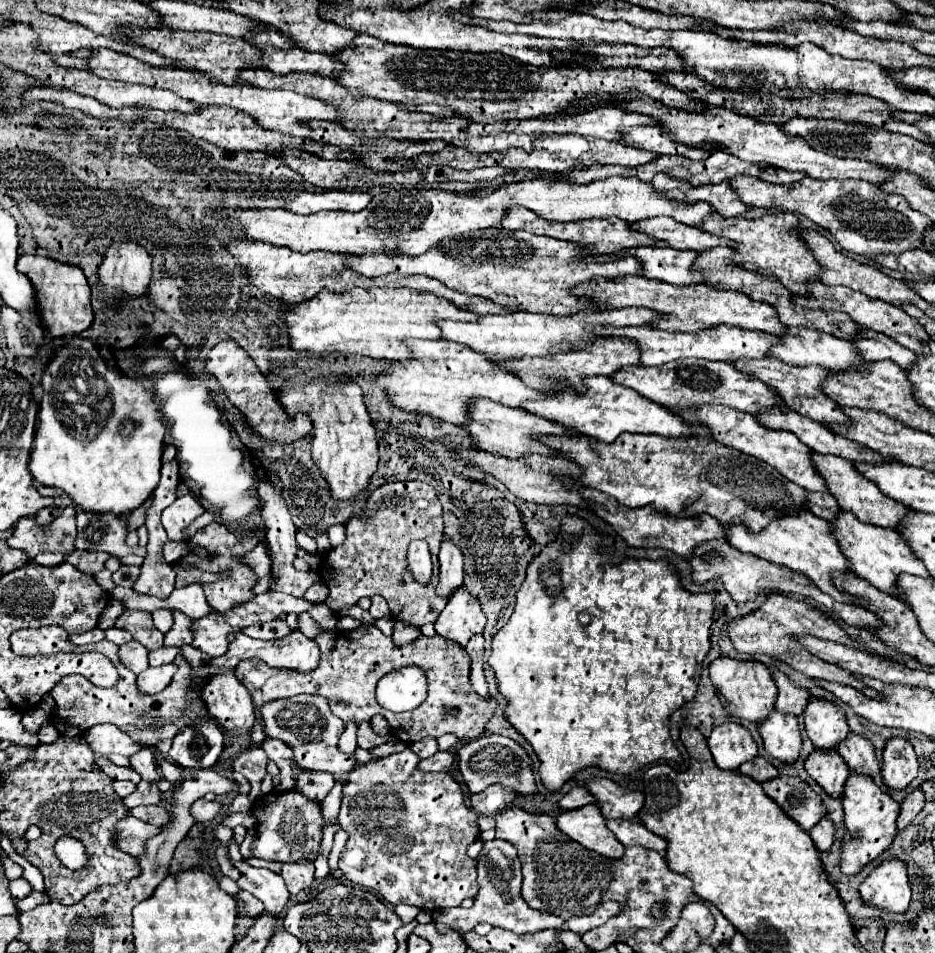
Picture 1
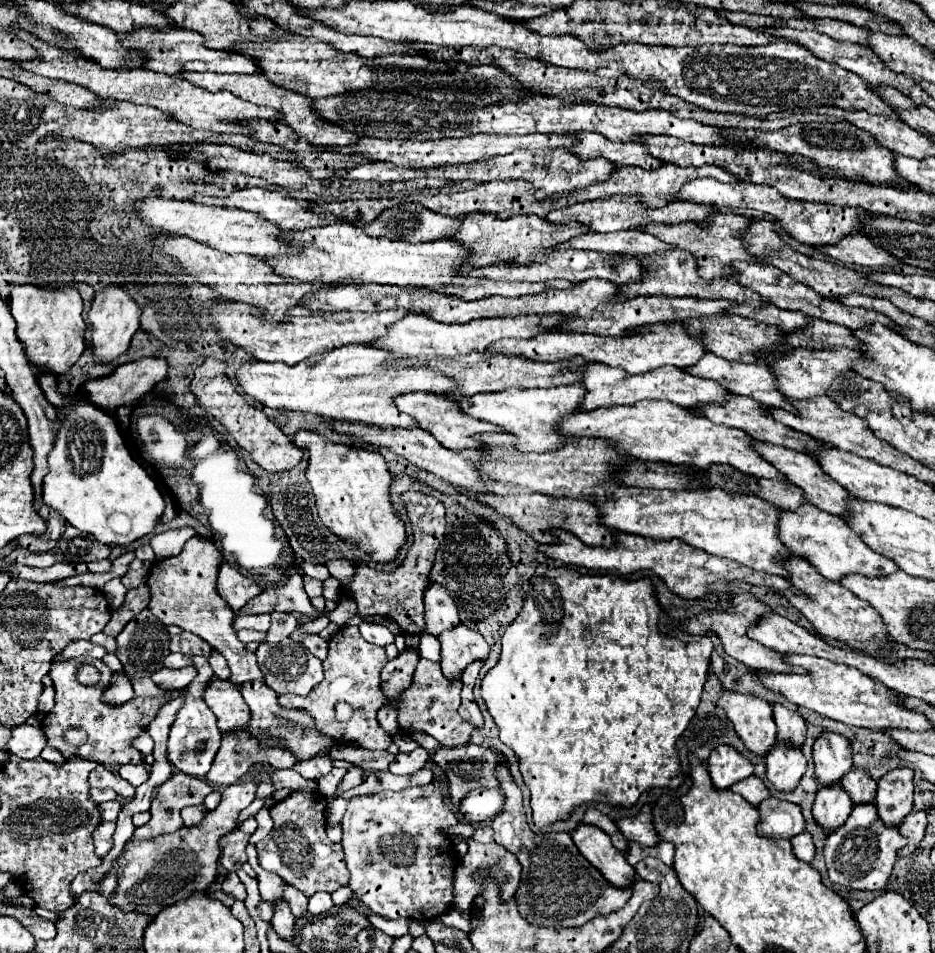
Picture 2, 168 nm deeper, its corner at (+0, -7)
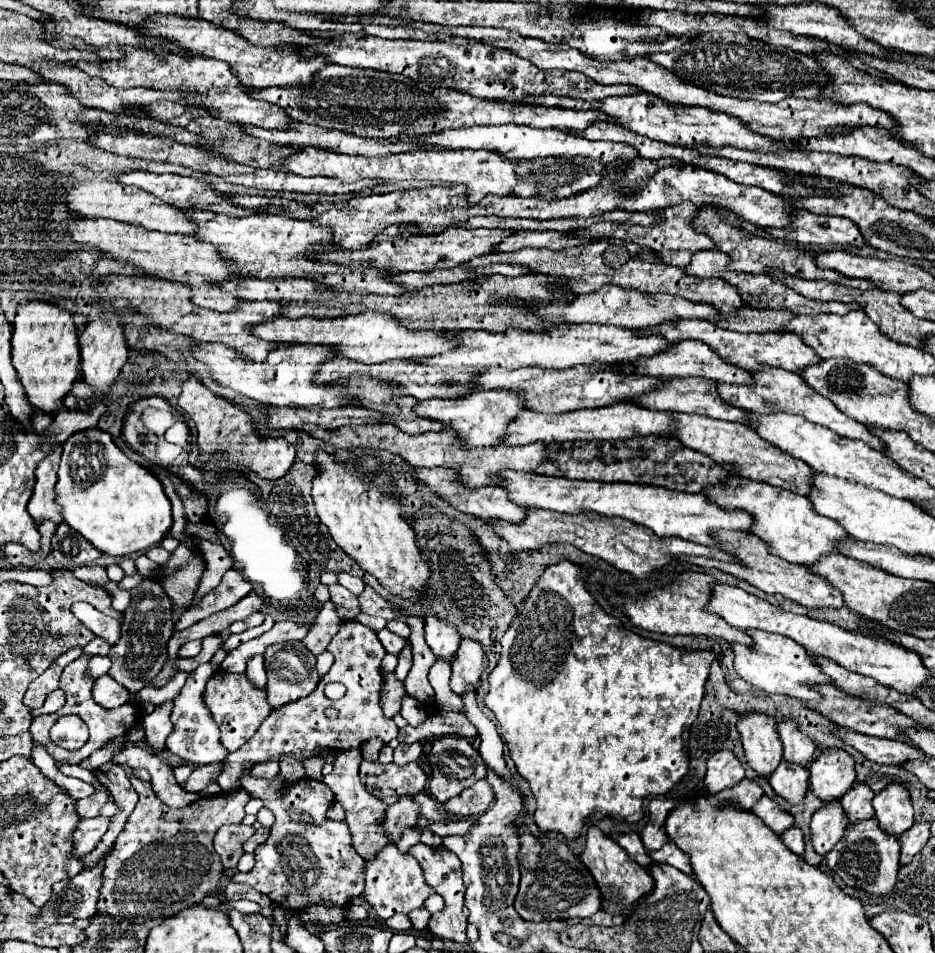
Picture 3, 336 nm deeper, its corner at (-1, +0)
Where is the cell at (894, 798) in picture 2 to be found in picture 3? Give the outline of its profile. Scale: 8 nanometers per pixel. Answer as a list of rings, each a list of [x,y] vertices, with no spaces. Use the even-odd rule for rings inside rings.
[[[891,781],[881,793],[875,795],[873,807],[879,827],[885,833],[901,835],[909,829],[909,825],[913,825],[913,805],[905,783]]]

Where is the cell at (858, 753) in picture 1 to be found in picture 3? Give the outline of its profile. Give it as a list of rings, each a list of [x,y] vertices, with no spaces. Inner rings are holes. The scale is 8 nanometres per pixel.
[[[853,783],[853,787],[841,797],[841,803],[849,821],[861,821],[861,819],[873,817],[875,815],[871,805],[873,797],[875,793],[867,783]]]

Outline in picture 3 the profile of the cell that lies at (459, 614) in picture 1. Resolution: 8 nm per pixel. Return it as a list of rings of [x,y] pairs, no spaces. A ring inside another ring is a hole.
[[[461,639],[457,653],[453,655],[453,675],[451,675],[451,689],[461,695],[469,685],[475,689],[479,687],[479,677],[487,665],[485,649],[475,639]]]

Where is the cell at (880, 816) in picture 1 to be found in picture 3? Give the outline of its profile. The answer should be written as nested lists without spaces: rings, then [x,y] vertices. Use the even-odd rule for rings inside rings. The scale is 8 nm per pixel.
[[[865,819],[857,823],[849,823],[841,841],[831,849],[831,853],[823,855],[825,863],[849,885],[849,887],[859,887],[869,891],[871,895],[885,895],[889,889],[893,889],[897,881],[897,871],[899,871],[899,837],[893,837],[885,833],[877,819]]]

